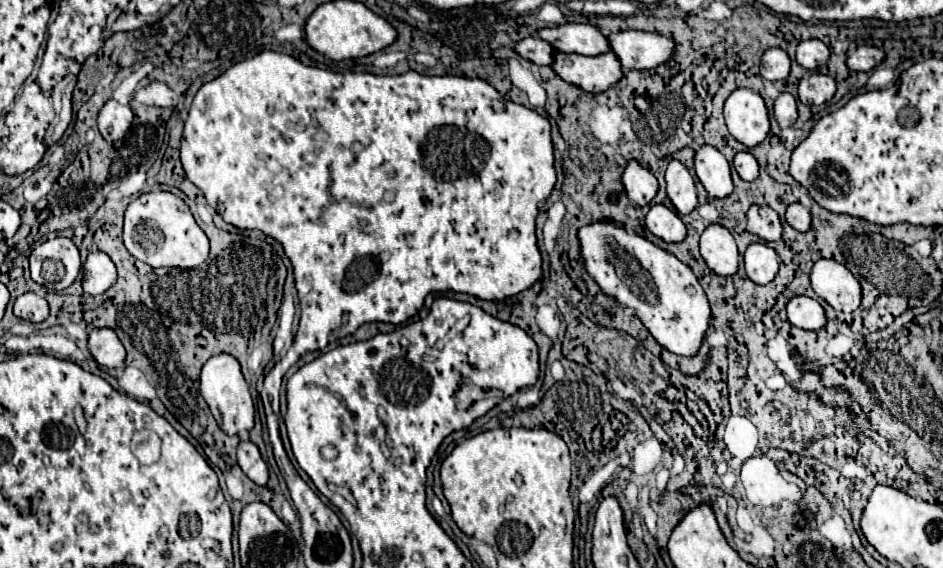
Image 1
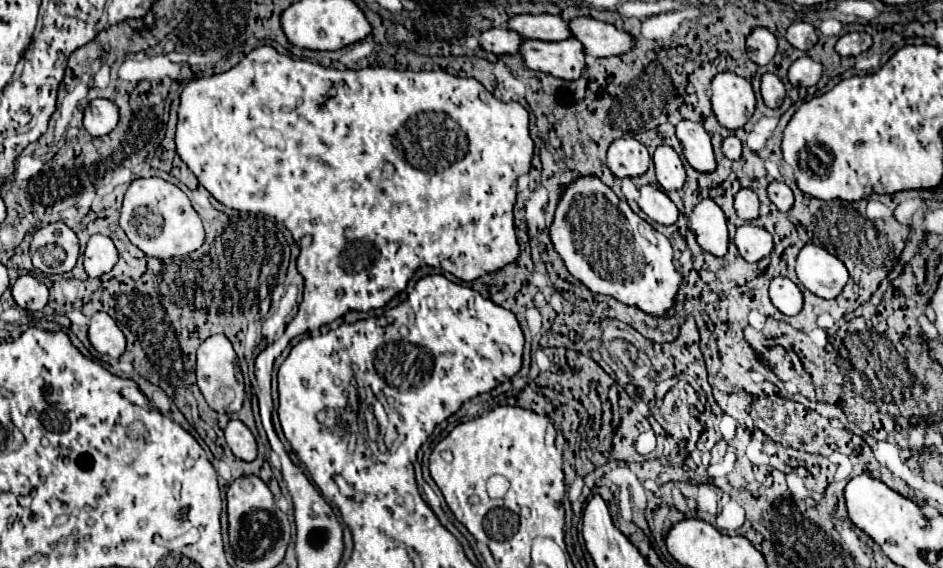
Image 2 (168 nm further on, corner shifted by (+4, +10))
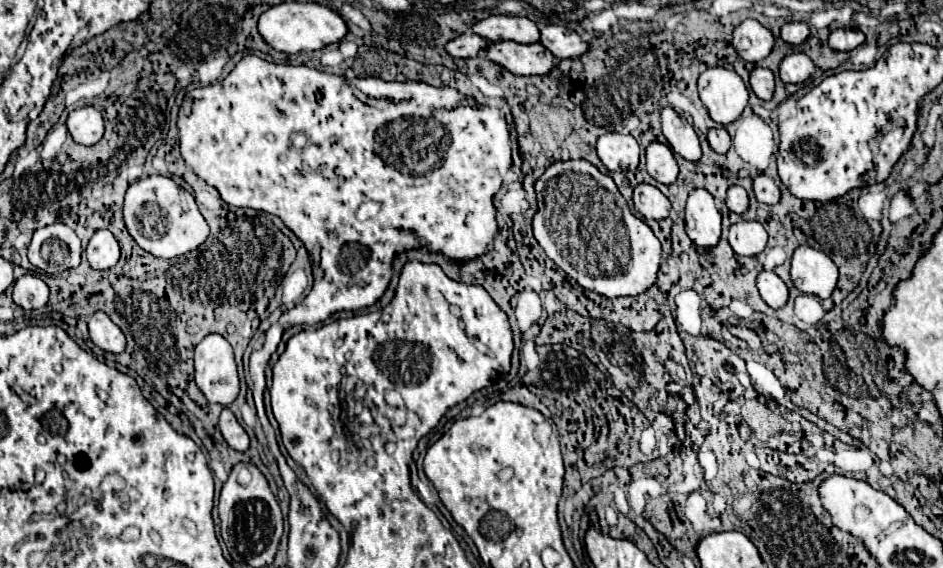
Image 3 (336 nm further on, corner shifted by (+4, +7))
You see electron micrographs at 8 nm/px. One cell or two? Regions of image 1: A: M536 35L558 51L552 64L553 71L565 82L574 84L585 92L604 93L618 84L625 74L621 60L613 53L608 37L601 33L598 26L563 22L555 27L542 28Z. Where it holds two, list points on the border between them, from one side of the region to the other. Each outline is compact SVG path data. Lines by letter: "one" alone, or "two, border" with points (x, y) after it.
A: two, border (612, 51), (598, 55), (558, 52)

